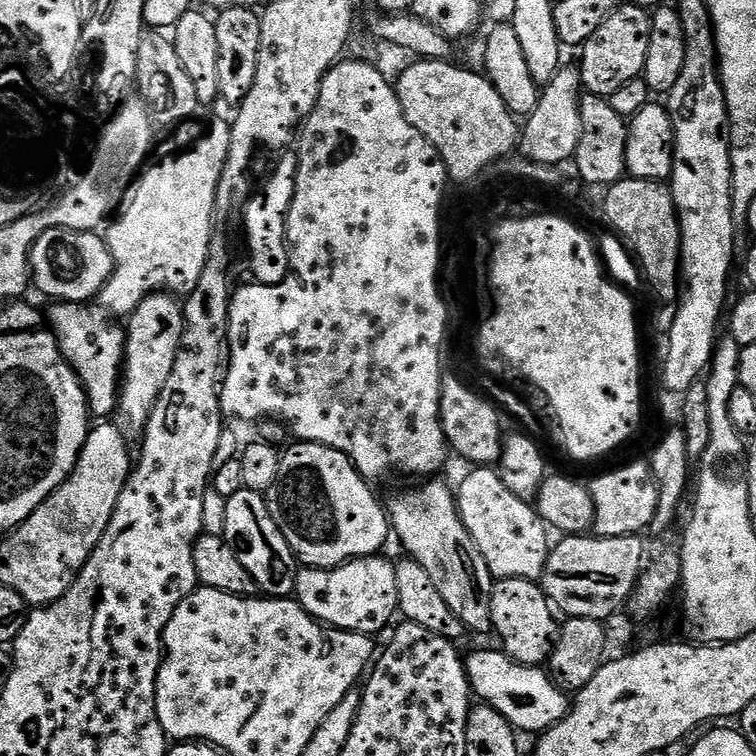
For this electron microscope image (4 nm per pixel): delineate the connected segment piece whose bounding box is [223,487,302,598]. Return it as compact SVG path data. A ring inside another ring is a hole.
M249 488L238 490L238 494L227 497L225 502L224 541L238 554L238 562L256 582L256 587L265 597L288 598L296 591L301 563L297 560L290 542L282 534L278 522L268 509L265 493L255 492Z

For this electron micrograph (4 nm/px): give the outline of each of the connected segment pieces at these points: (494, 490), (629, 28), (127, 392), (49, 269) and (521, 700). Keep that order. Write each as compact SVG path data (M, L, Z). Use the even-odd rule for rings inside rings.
M476 466L471 471L472 473L461 482L460 488L458 487L456 505L460 507L460 517L466 530L470 530L470 538L474 538L474 546L478 546L478 550L482 550L482 558L486 558L486 566L490 574L496 580L539 581L544 574L550 551L548 525L529 501L518 498L518 494L510 494L499 471L488 466Z
M636 2L621 3L614 14L610 14L610 18L606 18L606 22L602 22L602 26L598 26L598 30L594 30L594 34L590 34L590 38L579 49L578 67L583 87L591 95L607 98L622 90L622 86L641 79L645 75L644 67L648 64L648 56L650 60L653 55L650 46L651 30L652 12L649 9L641 8Z
M154 292L144 297L144 301L127 317L118 412L124 415L123 423L128 423L138 434L147 428L158 394L162 394L162 386L166 386L170 370L174 370L174 358L178 358L183 333L184 305L167 292Z
M47 228L36 239L30 253L31 283L52 302L82 304L95 301L111 276L112 255L108 241L96 232Z
M499 647L480 648L477 652L467 653L464 656L464 669L475 699L498 710L498 714L502 714L502 718L506 718L506 722L510 722L517 733L542 734L547 728L552 728L558 722L562 722L562 718L570 707L569 693L561 688L543 667L535 664L520 664L516 660L511 660Z

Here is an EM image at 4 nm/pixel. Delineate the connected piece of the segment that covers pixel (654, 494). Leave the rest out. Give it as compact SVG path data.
M647 463L616 468L591 481L590 491L596 507L594 532L598 536L634 536L643 533L643 528L651 525L658 510L659 488Z

